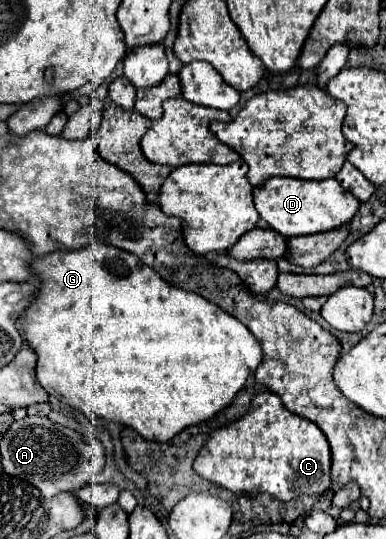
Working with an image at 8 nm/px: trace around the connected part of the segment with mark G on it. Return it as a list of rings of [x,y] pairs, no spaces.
[[[91,242],[89,246],[83,246],[81,250],[67,250],[67,252],[59,250],[59,252],[33,258],[31,270],[41,280],[41,286],[39,286],[39,296],[31,302],[31,306],[25,308],[25,314],[21,316],[21,326],[25,332],[25,340],[39,356],[37,380],[51,396],[57,396],[61,402],[81,410],[89,420],[99,418],[109,420],[109,422],[119,422],[137,430],[147,440],[167,442],[169,438],[185,430],[187,426],[203,422],[211,418],[213,414],[217,414],[219,410],[223,410],[235,398],[235,394],[245,386],[245,380],[249,378],[249,374],[255,372],[263,360],[261,344],[253,338],[247,326],[243,326],[237,318],[221,310],[217,304],[201,298],[199,294],[169,286],[151,266],[143,264],[137,256],[127,254],[127,250],[101,244],[101,242]]]

